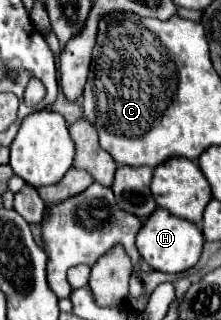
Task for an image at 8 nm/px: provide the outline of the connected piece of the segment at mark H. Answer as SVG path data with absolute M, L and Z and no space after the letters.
M156 209L142 225L140 233L136 235L136 247L142 255L142 259L156 271L164 273L182 273L194 267L202 255L204 237L196 223L186 221L182 217L174 217L166 209Z

